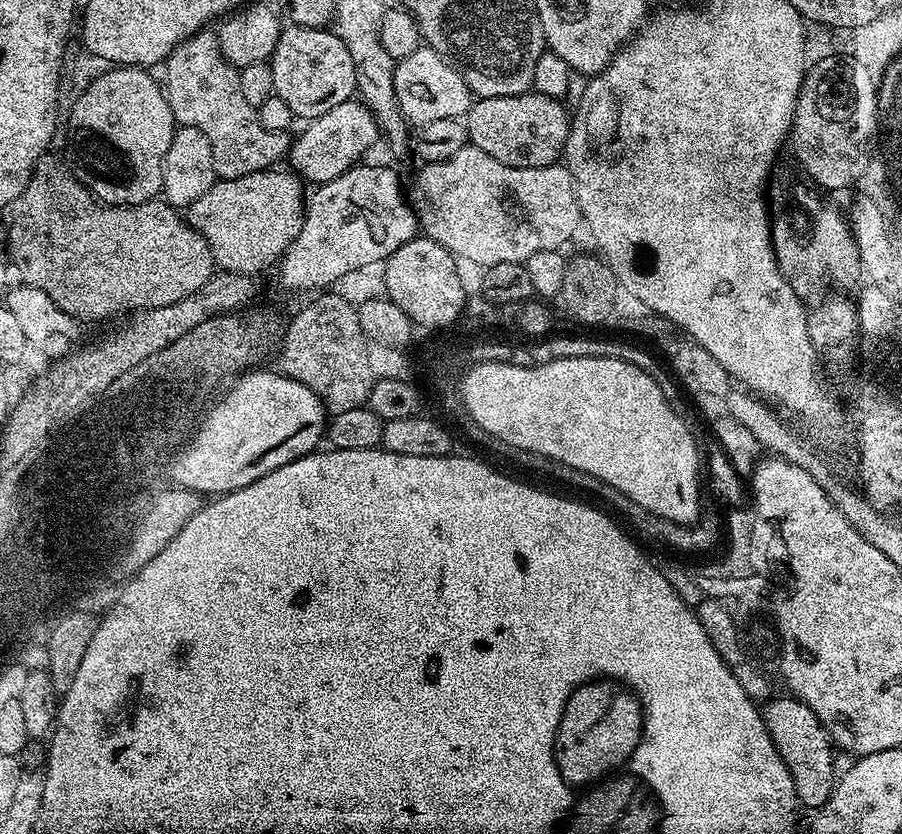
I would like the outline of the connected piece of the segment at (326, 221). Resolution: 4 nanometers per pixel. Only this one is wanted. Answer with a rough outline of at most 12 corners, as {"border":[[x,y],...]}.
{"border":[[363,162],[307,197],[278,261],[329,289],[417,235],[395,167]]}

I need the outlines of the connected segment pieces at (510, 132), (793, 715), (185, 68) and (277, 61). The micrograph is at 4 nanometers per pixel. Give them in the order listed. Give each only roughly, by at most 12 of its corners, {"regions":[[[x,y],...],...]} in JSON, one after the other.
{"regions":[[[533,90],[477,99],[471,147],[515,168],[564,155],[570,112]],[[777,695],[764,725],[809,810],[838,779],[834,745],[801,700]],[[215,31],[162,65],[177,125],[210,138],[222,180],[277,167],[288,132],[266,130]],[[285,27],[275,95],[316,120],[353,99],[356,66],[328,28]]]}

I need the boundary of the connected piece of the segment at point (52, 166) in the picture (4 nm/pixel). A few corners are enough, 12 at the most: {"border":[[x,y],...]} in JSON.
{"border":[[45,154],[6,224],[25,285],[92,316],[214,275],[157,198],[105,202]]}

